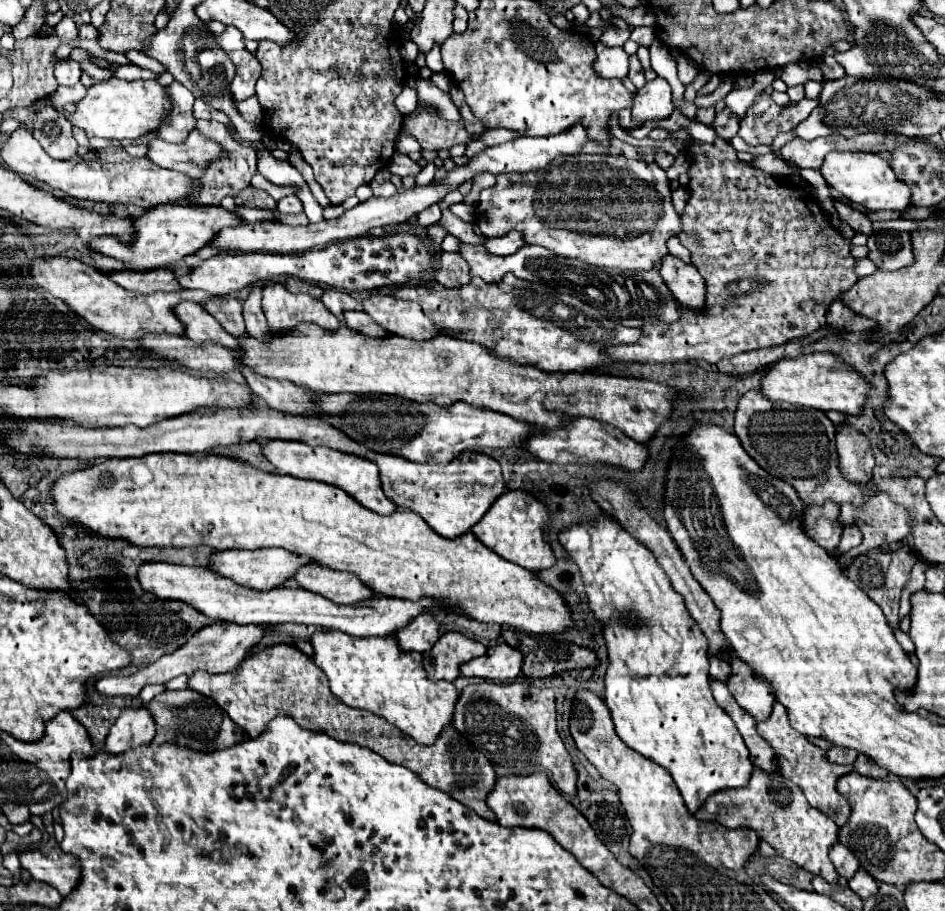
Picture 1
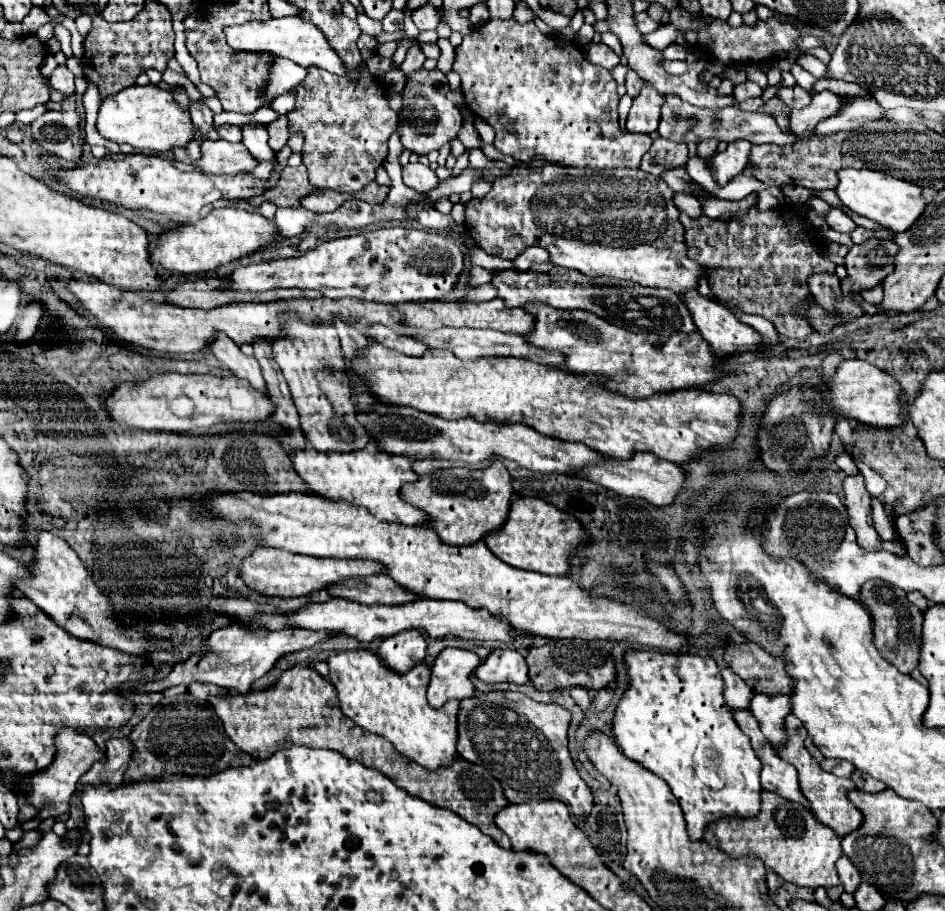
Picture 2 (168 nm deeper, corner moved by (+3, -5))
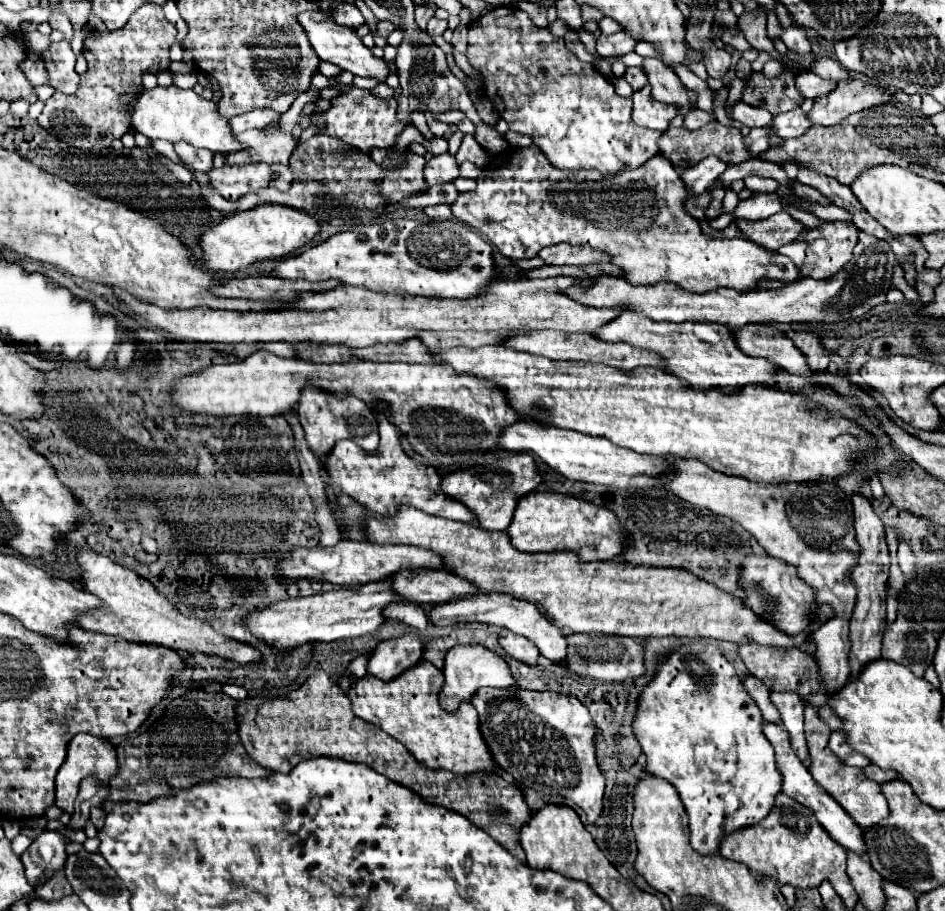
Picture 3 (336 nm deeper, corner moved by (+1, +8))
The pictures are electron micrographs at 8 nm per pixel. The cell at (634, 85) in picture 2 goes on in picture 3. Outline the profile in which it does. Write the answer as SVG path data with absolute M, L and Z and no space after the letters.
M627 68L627 72L623 74L623 78L633 86L633 90L641 90L641 86L647 84L645 72L641 68Z

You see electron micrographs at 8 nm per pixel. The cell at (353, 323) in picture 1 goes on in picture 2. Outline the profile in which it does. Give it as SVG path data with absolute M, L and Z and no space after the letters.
M385 325L371 327L371 335L377 343L381 343L389 349L395 349L399 353L405 353L405 355L423 355L423 351L429 349L421 339L407 337L407 335L399 333L397 329L391 329L391 327L385 327Z

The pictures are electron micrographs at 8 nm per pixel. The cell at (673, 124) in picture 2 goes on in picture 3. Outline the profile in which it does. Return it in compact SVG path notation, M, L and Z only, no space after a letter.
M645 58L641 68L645 70L649 84L653 86L653 94L659 102L675 104L679 116L687 116L695 108L695 104L687 96L687 86L659 58Z

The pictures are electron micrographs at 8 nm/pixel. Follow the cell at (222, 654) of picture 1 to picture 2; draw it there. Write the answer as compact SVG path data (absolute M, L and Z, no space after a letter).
M233 623L225 629L217 629L211 633L209 639L203 641L207 647L207 653L203 657L189 657L183 663L177 663L173 671L157 681L157 691L165 691L175 685L189 685L193 681L199 683L213 683L217 687L225 687L229 691L237 693L249 693L251 683L263 677L275 663L287 653L311 649L319 641L335 637L335 631L311 631L311 629L301 629L301 627L289 627L289 629L279 629L279 631L247 631L245 627L239 627L239 623Z

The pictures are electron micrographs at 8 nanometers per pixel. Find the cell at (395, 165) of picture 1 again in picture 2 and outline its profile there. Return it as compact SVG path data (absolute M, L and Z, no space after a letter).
M421 163L405 165L403 167L403 181L407 187L411 187L419 193L427 193L427 191L431 191L431 187L439 185L435 171L427 165L421 165Z

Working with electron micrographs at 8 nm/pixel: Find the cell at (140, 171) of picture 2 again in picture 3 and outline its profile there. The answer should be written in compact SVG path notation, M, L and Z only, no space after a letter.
M245 164L245 166L223 166L207 172L209 186L217 190L227 200L237 200L239 196L253 192L261 186L275 186L279 190L289 190L293 174L289 166L283 164Z

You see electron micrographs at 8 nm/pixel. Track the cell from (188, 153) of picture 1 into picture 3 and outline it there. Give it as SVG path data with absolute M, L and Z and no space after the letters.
M277 124L269 132L247 130L243 134L237 134L235 138L245 148L225 154L225 164L251 164L251 162L287 164L297 144L291 134L279 132Z

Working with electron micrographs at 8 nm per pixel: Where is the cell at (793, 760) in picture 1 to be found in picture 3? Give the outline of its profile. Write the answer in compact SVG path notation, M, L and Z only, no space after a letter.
M805 706L805 738L807 738L807 748L809 748L809 758L811 758L811 766L809 766L809 774L813 776L813 780L823 786L827 790L827 794L831 798L835 798L835 802L853 818L855 824L859 824L861 828L869 828L879 824L887 814L887 800L881 794L881 788L877 782L865 778L861 768L851 768L845 766L843 762L839 762L835 758L835 754L831 754L827 740L829 740L831 730L819 720L817 710L813 710L811 706Z

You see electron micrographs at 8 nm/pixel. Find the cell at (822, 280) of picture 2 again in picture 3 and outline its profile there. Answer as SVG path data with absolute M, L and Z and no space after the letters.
M825 222L819 228L805 230L799 238L809 242L801 274L821 280L837 274L851 260L857 228L847 222Z

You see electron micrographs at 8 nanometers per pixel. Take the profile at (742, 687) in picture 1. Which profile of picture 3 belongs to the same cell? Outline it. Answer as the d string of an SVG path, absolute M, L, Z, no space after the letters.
M771 692L771 702L779 710L785 730L791 738L793 752L801 758L805 766L809 766L809 754L805 748L805 734L803 734L803 700L795 692Z

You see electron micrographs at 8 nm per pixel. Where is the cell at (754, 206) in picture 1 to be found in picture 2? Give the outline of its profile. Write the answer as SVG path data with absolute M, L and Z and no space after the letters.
M751 207L747 213L735 215L729 223L723 223L719 219L707 219L705 215L701 219L689 219L685 213L681 213L681 223L683 227L699 229L699 231L689 231L685 235L687 247L689 247L689 259L709 265L709 285L713 295L729 305L739 305L745 313L755 313L761 315L769 321L773 321L775 329L779 335L785 337L807 337L813 333L811 325L807 319L795 317L791 309L795 305L801 305L809 297L809 287L807 287L807 277L811 273L835 273L835 265L825 259L823 253L819 253L817 243L813 245L813 237L807 231L805 233L805 223L793 217L791 213L785 213L781 209L771 209L771 211L757 211L757 207Z

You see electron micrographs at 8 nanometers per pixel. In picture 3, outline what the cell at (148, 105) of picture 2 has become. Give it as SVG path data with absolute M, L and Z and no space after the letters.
M177 86L143 88L127 106L131 114L131 130L141 132L151 140L157 138L169 142L185 140L195 148L209 148L211 152L221 152L221 154L243 148L233 138L229 120L221 118L221 114L217 112L217 104L213 100L205 100L197 96L193 90L183 90Z

